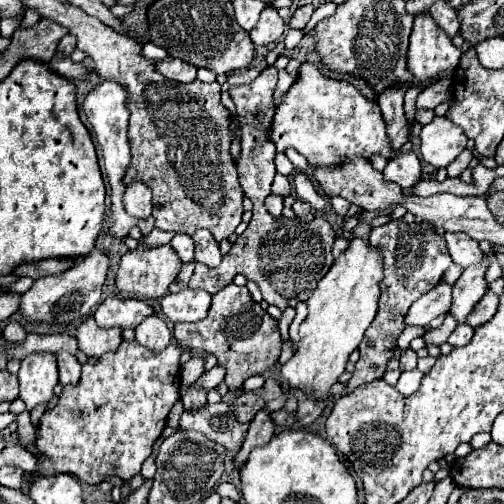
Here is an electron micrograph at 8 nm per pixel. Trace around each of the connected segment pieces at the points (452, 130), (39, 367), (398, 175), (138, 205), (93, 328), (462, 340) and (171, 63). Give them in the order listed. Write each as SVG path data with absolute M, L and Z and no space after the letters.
M434 116L434 120L422 126L420 134L422 158L434 168L446 168L466 148L466 134L446 116Z
M34 352L32 356L26 356L18 372L18 382L20 398L24 400L26 410L48 402L54 396L54 386L58 384L56 356L48 352Z
M406 152L400 154L392 160L388 160L386 168L384 168L384 180L398 184L404 190L410 190L412 184L416 184L420 180L420 160L414 152Z
M128 184L124 194L124 208L134 218L148 218L152 214L152 192L146 184Z
M88 316L78 328L76 328L76 340L78 348L86 356L102 356L106 352L112 352L122 342L122 330L120 328L100 328L96 326L94 318Z
M458 324L456 330L450 334L448 342L452 346L466 346L472 340L472 336L474 336L474 328L470 328L468 324Z
M168 58L156 64L156 70L174 82L192 82L196 78L196 68L180 58Z

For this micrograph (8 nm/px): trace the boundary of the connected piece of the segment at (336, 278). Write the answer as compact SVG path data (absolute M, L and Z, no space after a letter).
M352 238L350 246L334 260L328 274L320 280L318 288L306 300L308 316L300 324L300 348L282 368L282 378L296 390L306 392L310 398L326 400L330 386L336 384L344 372L348 356L358 348L366 328L372 324L378 310L380 282L384 254L380 248L370 246L362 238Z

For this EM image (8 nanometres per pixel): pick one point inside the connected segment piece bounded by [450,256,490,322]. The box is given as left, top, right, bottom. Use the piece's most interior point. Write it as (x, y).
(471, 286)

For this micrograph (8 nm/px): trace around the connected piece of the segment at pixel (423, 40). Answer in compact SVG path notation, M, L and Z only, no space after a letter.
M422 12L414 18L414 28L410 34L410 50L408 50L408 70L414 74L414 84L422 84L430 78L438 78L440 72L448 68L456 68L460 62L462 50L452 44L446 32L440 32L440 26L432 20L430 12Z

